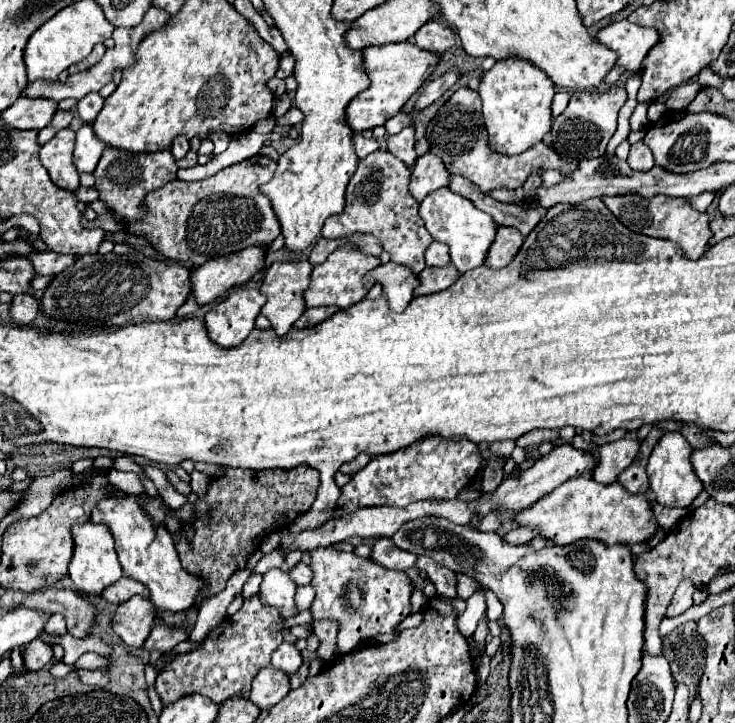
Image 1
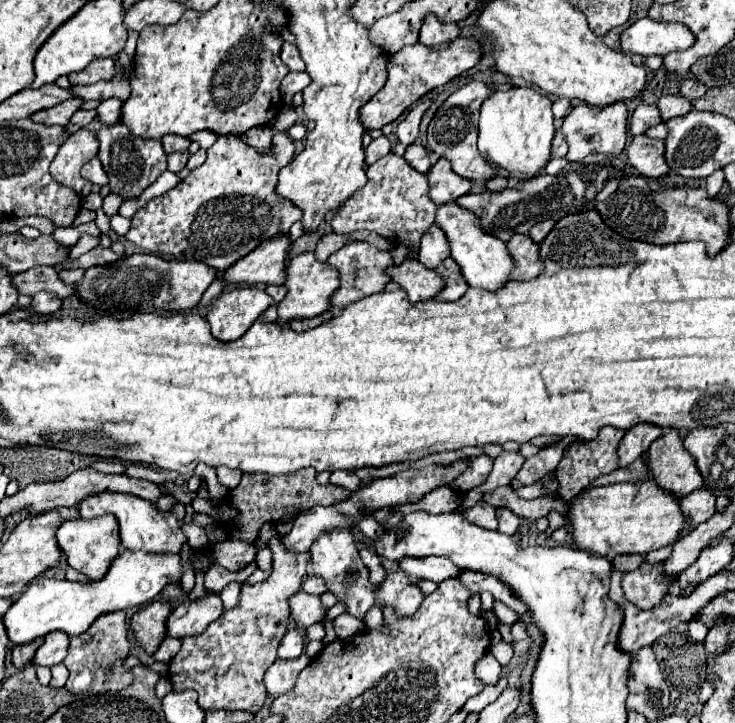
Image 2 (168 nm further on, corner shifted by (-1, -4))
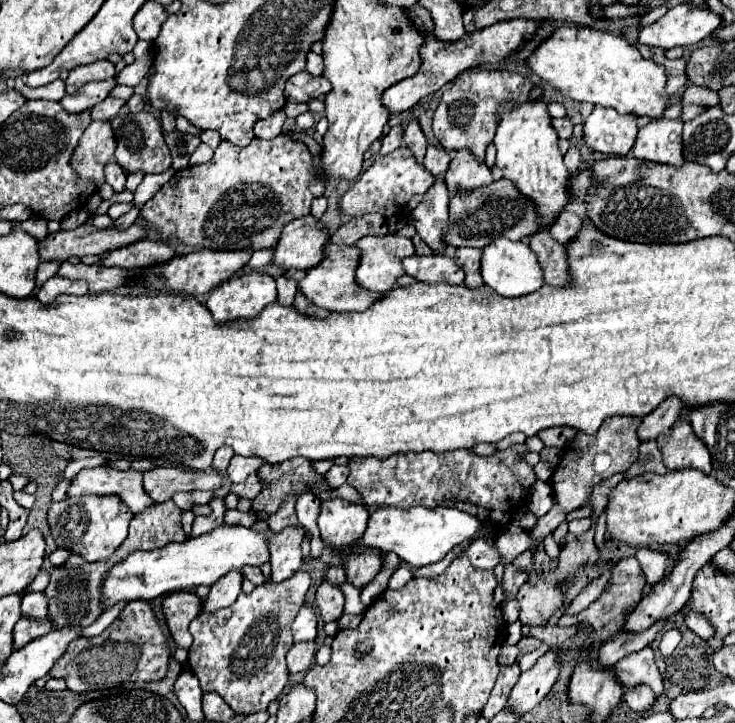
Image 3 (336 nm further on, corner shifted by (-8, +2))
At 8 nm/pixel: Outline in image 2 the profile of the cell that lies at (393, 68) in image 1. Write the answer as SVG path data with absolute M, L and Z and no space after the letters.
M462 36L452 42L438 44L438 46L414 44L414 46L402 48L400 52L390 56L386 86L360 108L362 124L368 130L374 130L374 128L382 128L382 126L394 122L406 108L410 108L414 102L418 102L430 90L444 86L452 78L474 68L480 62L480 58L482 58L480 42L476 38L462 38Z

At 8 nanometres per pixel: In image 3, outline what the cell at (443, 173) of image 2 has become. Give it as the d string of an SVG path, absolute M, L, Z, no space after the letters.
M457 150L445 172L445 184L451 194L455 194L455 190L475 190L479 186L487 186L491 180L491 170L483 162L477 162L467 150Z

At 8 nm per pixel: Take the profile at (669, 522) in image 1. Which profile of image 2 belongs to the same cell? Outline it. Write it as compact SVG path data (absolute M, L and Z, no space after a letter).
M672 546L660 548L660 550L656 550L656 552L648 552L648 554L644 556L644 562L646 562L646 564L658 564L658 562L664 562L664 560L670 556L670 552L672 552Z

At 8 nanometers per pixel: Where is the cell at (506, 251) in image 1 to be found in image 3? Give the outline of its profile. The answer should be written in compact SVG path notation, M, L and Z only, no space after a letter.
M547 230L531 234L527 242L529 248L537 254L545 284L563 286L567 282L567 256L563 244L555 242Z

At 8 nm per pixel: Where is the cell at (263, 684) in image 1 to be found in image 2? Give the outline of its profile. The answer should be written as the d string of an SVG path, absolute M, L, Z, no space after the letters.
M302 654L300 658L294 660L282 660L278 658L266 672L264 676L264 684L268 688L268 694L272 698L292 690L292 684L296 682L296 676L302 672L302 668L310 662L310 658L306 654Z

